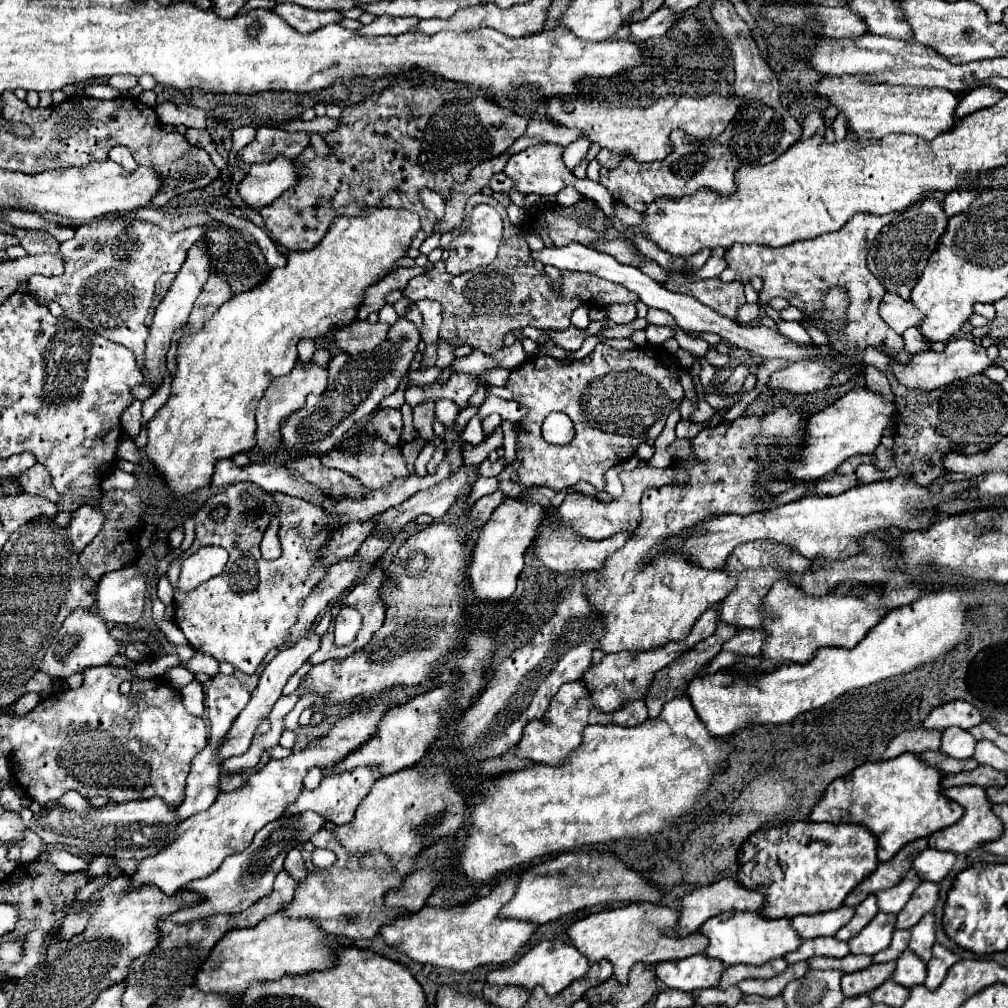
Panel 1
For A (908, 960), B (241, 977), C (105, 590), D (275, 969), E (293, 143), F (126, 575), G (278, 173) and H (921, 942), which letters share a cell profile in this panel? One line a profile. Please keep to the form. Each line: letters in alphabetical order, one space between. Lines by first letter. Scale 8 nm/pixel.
A
B D
C F
E
G
H

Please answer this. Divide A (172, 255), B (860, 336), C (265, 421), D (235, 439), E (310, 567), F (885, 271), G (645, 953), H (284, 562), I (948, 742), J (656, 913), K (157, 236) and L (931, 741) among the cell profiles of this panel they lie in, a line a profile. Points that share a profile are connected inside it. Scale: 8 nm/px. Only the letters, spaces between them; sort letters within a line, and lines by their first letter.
A K
B
C
D
E H
F
G J
I
L

